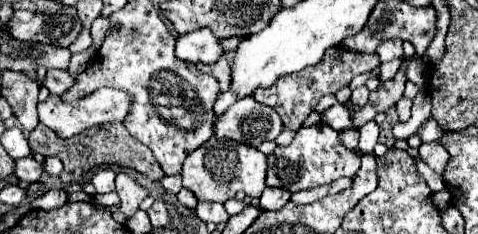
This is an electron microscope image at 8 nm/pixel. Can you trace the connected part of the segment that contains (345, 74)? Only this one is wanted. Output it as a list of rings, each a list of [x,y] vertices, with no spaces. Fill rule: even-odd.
[[[341,45],[331,47],[331,51],[327,51],[327,55],[323,55],[323,59],[315,67],[307,67],[307,69],[299,71],[299,75],[285,75],[283,79],[279,79],[279,83],[275,83],[275,87],[259,89],[251,97],[255,97],[263,105],[273,107],[279,113],[283,127],[287,127],[291,131],[299,131],[303,121],[311,115],[311,111],[315,111],[315,105],[323,95],[337,93],[341,87],[349,85],[353,77],[367,73],[379,65],[377,53],[367,55],[367,53],[353,53],[353,51],[347,51],[347,49],[341,51],[341,49],[343,49]]]

